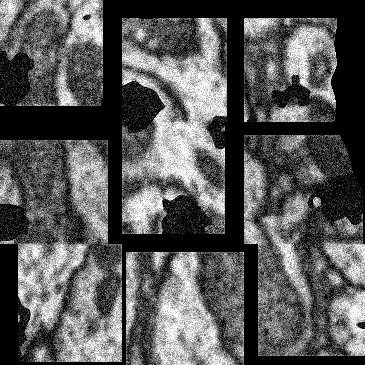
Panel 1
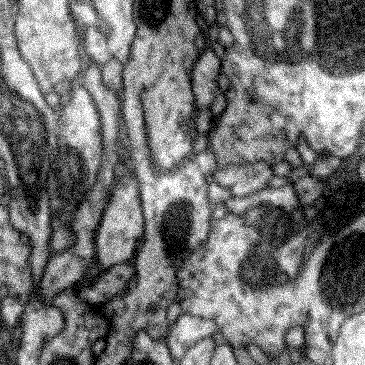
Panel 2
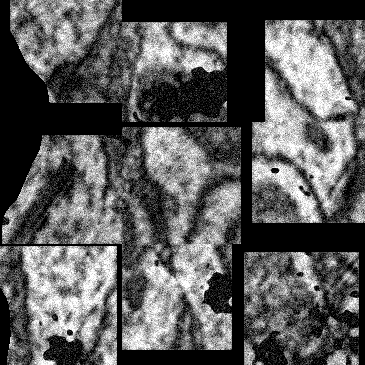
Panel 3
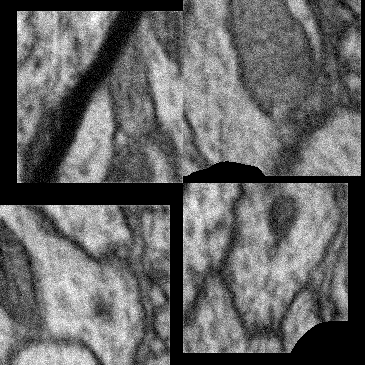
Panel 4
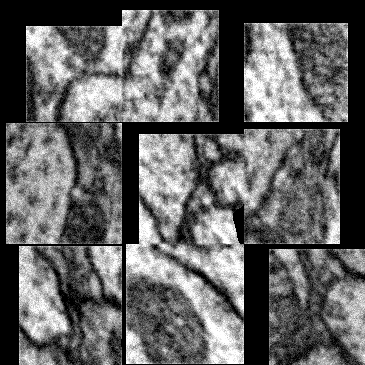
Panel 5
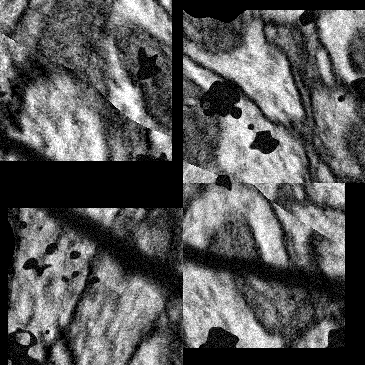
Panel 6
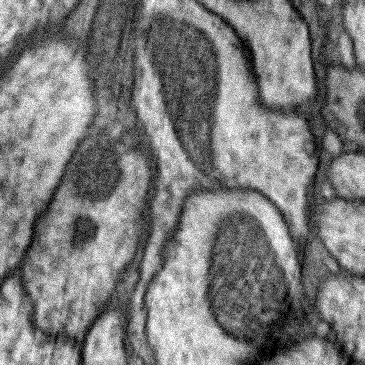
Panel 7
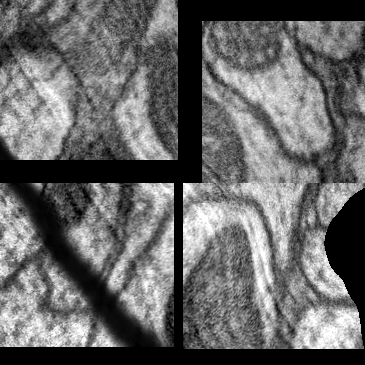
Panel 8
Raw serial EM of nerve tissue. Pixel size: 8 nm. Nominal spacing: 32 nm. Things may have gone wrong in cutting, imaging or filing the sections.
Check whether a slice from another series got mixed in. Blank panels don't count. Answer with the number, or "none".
2

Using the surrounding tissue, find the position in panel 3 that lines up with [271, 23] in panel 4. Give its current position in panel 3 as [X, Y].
[271, 276]

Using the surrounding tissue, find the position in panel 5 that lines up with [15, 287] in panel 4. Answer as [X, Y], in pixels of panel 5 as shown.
[180, 357]

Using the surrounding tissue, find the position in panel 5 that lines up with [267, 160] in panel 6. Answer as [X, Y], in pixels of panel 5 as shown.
[151, 159]

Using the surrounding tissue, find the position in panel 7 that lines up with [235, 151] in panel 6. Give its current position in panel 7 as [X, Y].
[226, 155]

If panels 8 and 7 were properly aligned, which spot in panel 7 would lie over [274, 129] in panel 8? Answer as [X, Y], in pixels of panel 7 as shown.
[255, 75]

